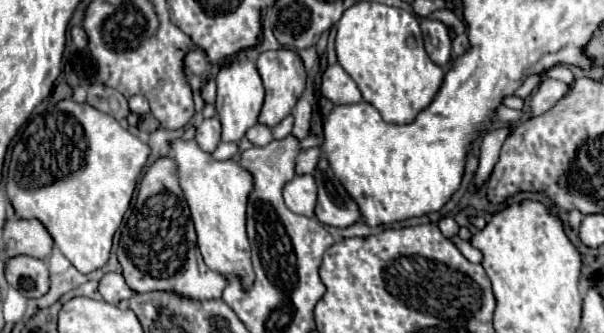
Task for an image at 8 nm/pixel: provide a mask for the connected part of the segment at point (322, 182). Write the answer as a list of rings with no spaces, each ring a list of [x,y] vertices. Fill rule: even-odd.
[[[323,155],[319,159],[317,169],[313,171],[315,183],[317,183],[317,205],[315,205],[315,217],[333,227],[349,227],[359,221],[359,209],[353,203],[353,199],[347,195],[339,179],[335,177],[327,157]]]

